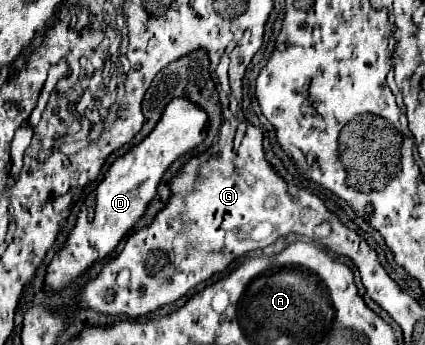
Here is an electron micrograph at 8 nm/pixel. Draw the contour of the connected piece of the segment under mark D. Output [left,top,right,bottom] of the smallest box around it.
[46,98,208,290]

